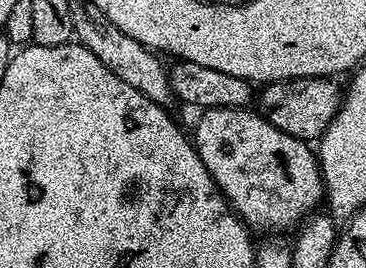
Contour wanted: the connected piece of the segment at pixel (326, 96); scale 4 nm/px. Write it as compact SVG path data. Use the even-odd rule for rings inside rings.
M297 77L287 81L272 81L265 86L266 89L256 101L257 112L265 117L272 127L280 127L288 135L307 143L314 143L332 123L342 106L343 90L338 89L337 80L329 77Z

